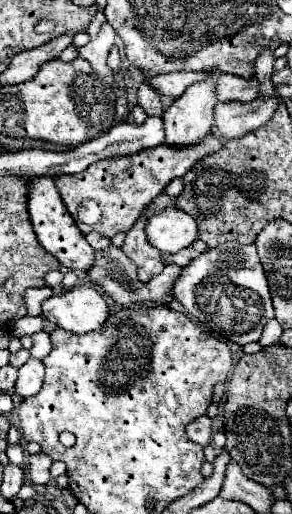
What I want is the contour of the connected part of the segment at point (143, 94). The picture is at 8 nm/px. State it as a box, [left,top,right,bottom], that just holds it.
[137,84,163,116]

